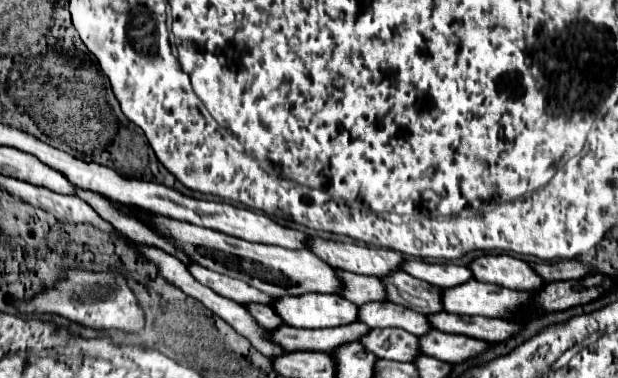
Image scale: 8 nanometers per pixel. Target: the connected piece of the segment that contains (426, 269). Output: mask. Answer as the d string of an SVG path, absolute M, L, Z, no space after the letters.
M410 259L402 265L402 269L412 277L418 277L430 285L438 285L442 289L456 287L472 279L468 267L460 267L454 263L428 263L422 259Z

